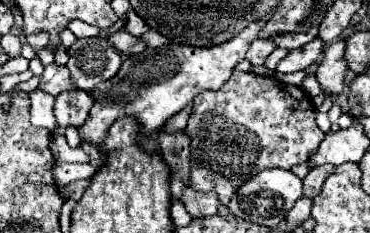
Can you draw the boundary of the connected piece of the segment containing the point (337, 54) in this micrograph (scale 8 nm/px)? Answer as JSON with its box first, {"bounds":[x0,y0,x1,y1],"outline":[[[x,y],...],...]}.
{"bounds":[315,39,347,97],"outline":[[[341,39],[327,45],[323,51],[323,59],[315,71],[315,79],[321,85],[321,91],[329,97],[337,97],[343,89],[343,77],[347,71],[347,63],[343,59],[345,45]]]}

